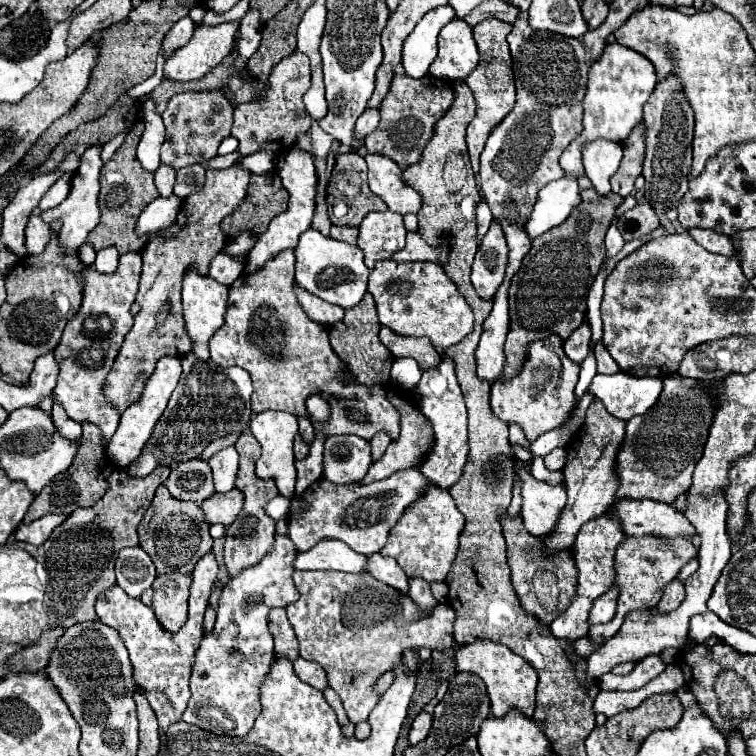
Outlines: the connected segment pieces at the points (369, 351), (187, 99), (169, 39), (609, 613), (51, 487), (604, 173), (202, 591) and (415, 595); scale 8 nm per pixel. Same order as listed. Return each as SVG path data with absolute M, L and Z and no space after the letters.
M362 302L350 310L346 310L344 318L330 326L330 344L336 350L336 354L348 364L354 378L362 384L374 384L374 382L390 382L390 368L394 362L394 356L386 352L386 346L382 346L378 338L380 322L376 318L376 306L370 302Z
M182 92L170 98L162 120L166 126L166 140L160 152L160 160L166 166L184 168L190 164L206 164L216 156L220 142L230 136L232 128L232 104L224 92Z
M182 18L182 20L178 20L178 22L168 30L168 34L166 34L164 42L162 42L162 46L164 46L164 50L166 50L166 58L168 58L170 52L174 52L178 46L184 46L184 44L188 42L188 38L192 36L192 32L194 32L196 26L198 26L198 24L192 22L190 18Z
M610 588L606 594L598 596L592 604L590 616L588 616L588 624L596 626L596 624L606 624L614 618L616 614L616 598L618 598L618 590Z
M82 422L82 438L80 438L80 446L78 446L78 454L74 456L74 462L70 464L68 470L60 472L50 484L46 484L44 490L34 498L32 506L28 508L24 516L24 524L30 524L46 514L66 514L68 516L80 506L92 506L104 496L106 486L108 486L106 478L110 476L112 470L114 470L114 464L110 462L110 458L106 458L106 452L100 446L98 428L90 422Z
M594 140L582 148L582 162L586 176L600 194L610 192L610 176L618 170L622 160L622 144L610 140Z
M208 552L206 556L202 556L202 560L196 564L196 568L192 572L194 582L190 586L188 620L176 634L164 630L160 626L160 622L156 620L154 612L150 610L150 606L144 606L144 602L140 598L130 598L128 594L124 594L124 590L120 586L112 586L110 590L104 590L98 596L98 602L96 602L98 620L120 632L120 638L124 640L124 644L130 652L130 660L134 666L134 680L146 694L152 710L156 712L162 732L166 732L170 728L170 724L178 722L182 718L182 712L186 710L186 702L190 698L188 678L190 678L194 654L196 654L202 634L204 634L202 618L208 608L208 598L210 598L210 590L216 582L216 574L218 574L218 562L214 558L214 552Z
M410 578L410 590L408 590L410 598L418 604L420 610L428 610L432 606L436 606L438 602L434 600L432 592L430 592L430 584L422 578Z

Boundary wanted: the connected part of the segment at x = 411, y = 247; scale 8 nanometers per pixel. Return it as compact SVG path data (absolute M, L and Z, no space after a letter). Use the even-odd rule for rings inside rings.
M408 232L406 236L406 246L398 252L392 254L392 260L394 262L416 262L416 260L422 260L422 262L446 262L446 254L448 254L448 246L446 242L442 242L440 250L434 250L432 246L428 246L422 236L418 232Z

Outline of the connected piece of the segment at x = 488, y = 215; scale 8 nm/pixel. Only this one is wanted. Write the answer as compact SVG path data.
M480 200L480 204L478 204L476 220L478 220L478 244L480 244L482 236L486 234L488 226L490 226L490 222L492 222L492 212L490 212L490 208L486 206L486 202L484 202L484 200Z

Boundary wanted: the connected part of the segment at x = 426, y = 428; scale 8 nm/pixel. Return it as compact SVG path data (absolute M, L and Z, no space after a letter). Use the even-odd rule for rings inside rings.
M390 394L390 400L394 406L402 412L402 432L396 442L388 446L384 456L370 466L366 472L366 478L358 484L370 484L374 480L388 478L396 470L406 470L418 466L418 456L430 446L432 442L432 426L422 412L398 398L396 394Z

